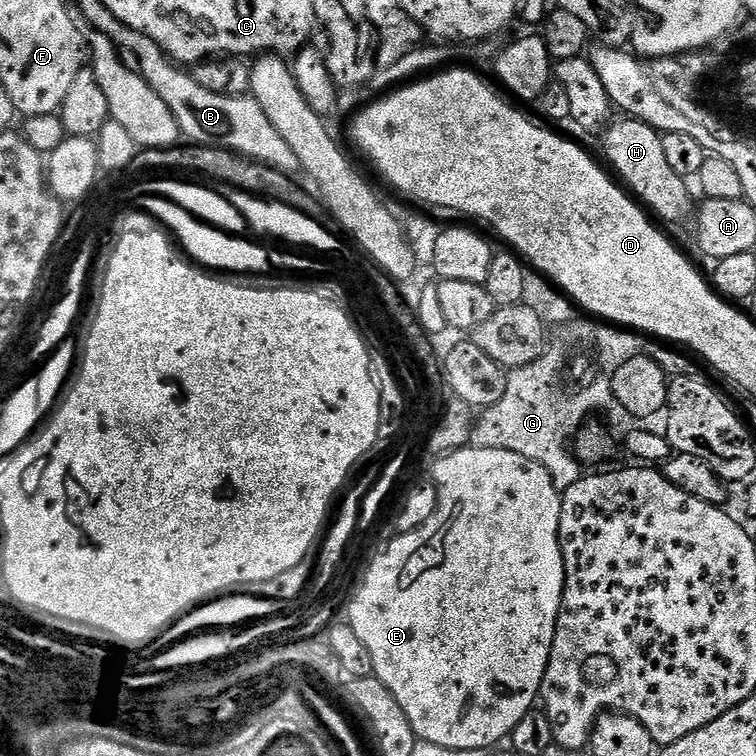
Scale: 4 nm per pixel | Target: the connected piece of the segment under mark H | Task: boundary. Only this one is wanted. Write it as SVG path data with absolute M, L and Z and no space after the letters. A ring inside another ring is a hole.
M613 119L602 132L604 152L612 163L611 171L627 185L631 195L649 213L657 212L664 220L684 220L688 215L689 219L694 212L694 204L692 208L692 200L688 197L689 181L683 176L674 174L666 153L662 151L661 133L640 120L619 119Z

